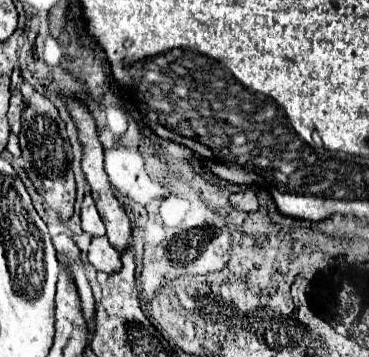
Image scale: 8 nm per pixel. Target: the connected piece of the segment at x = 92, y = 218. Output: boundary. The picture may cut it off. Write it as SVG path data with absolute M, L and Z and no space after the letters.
M87 192L83 202L81 202L81 226L89 236L105 236L105 226L103 220L95 208L95 202L91 194Z

